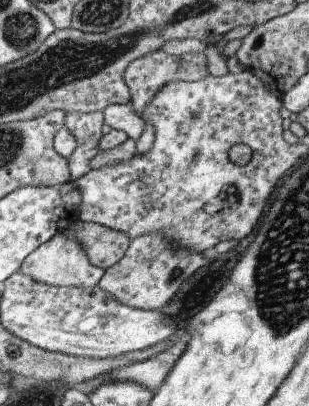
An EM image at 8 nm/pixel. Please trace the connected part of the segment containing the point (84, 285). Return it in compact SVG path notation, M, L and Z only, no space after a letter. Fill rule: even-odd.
M66 229L60 235L54 236L50 241L37 247L23 261L19 271L41 284L82 289L95 288L104 275L104 271L101 268L91 266L91 263L88 263L85 251L72 234L66 233Z

